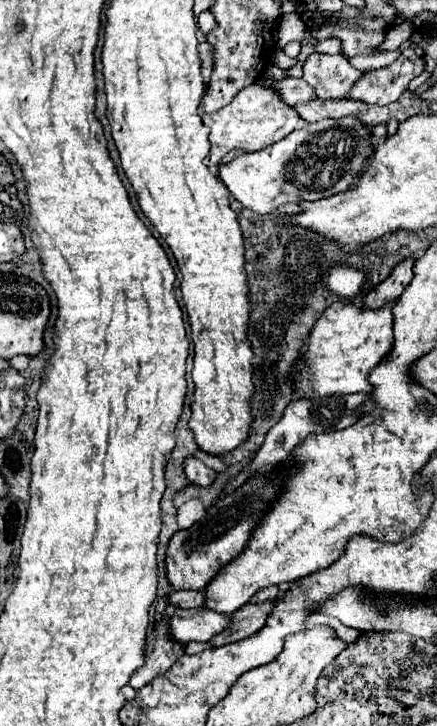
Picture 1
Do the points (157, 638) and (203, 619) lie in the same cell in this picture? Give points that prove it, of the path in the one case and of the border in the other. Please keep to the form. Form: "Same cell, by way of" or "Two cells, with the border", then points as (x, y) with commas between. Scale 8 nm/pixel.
Two cells, with the border (177, 608), (176, 611), (174, 611), (174, 614), (170, 618), (167, 618), (167, 632), (175, 642), (178, 642), (179, 644), (185, 646)

